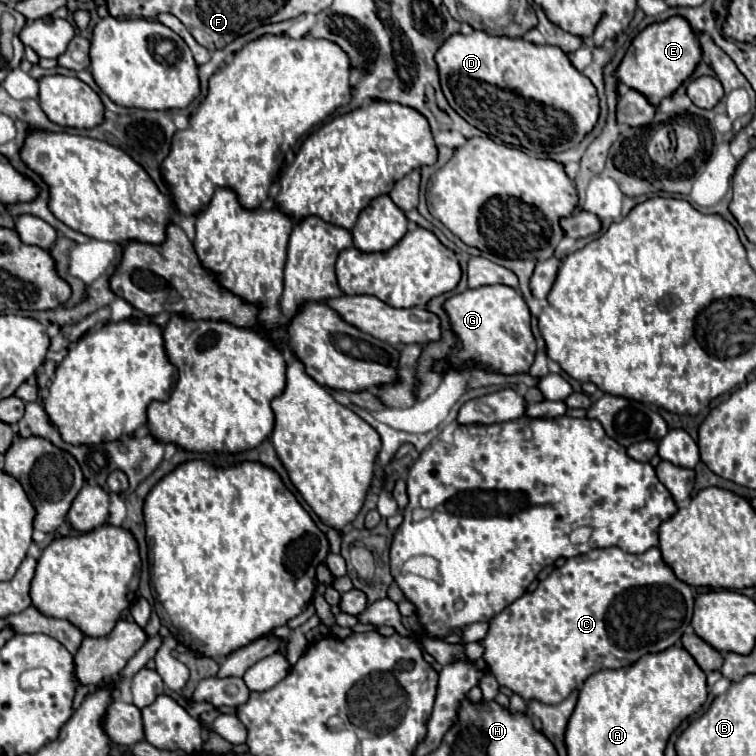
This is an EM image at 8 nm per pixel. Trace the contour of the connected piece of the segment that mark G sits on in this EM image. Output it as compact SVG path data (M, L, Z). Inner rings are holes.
M487 285L487 287L467 289L463 293L449 297L443 303L443 311L449 317L451 331L459 339L459 347L455 347L445 359L433 363L435 373L445 375L451 369L461 369L465 365L471 365L491 373L519 375L527 373L529 367L533 365L537 345L529 323L531 313L519 291L507 285Z

